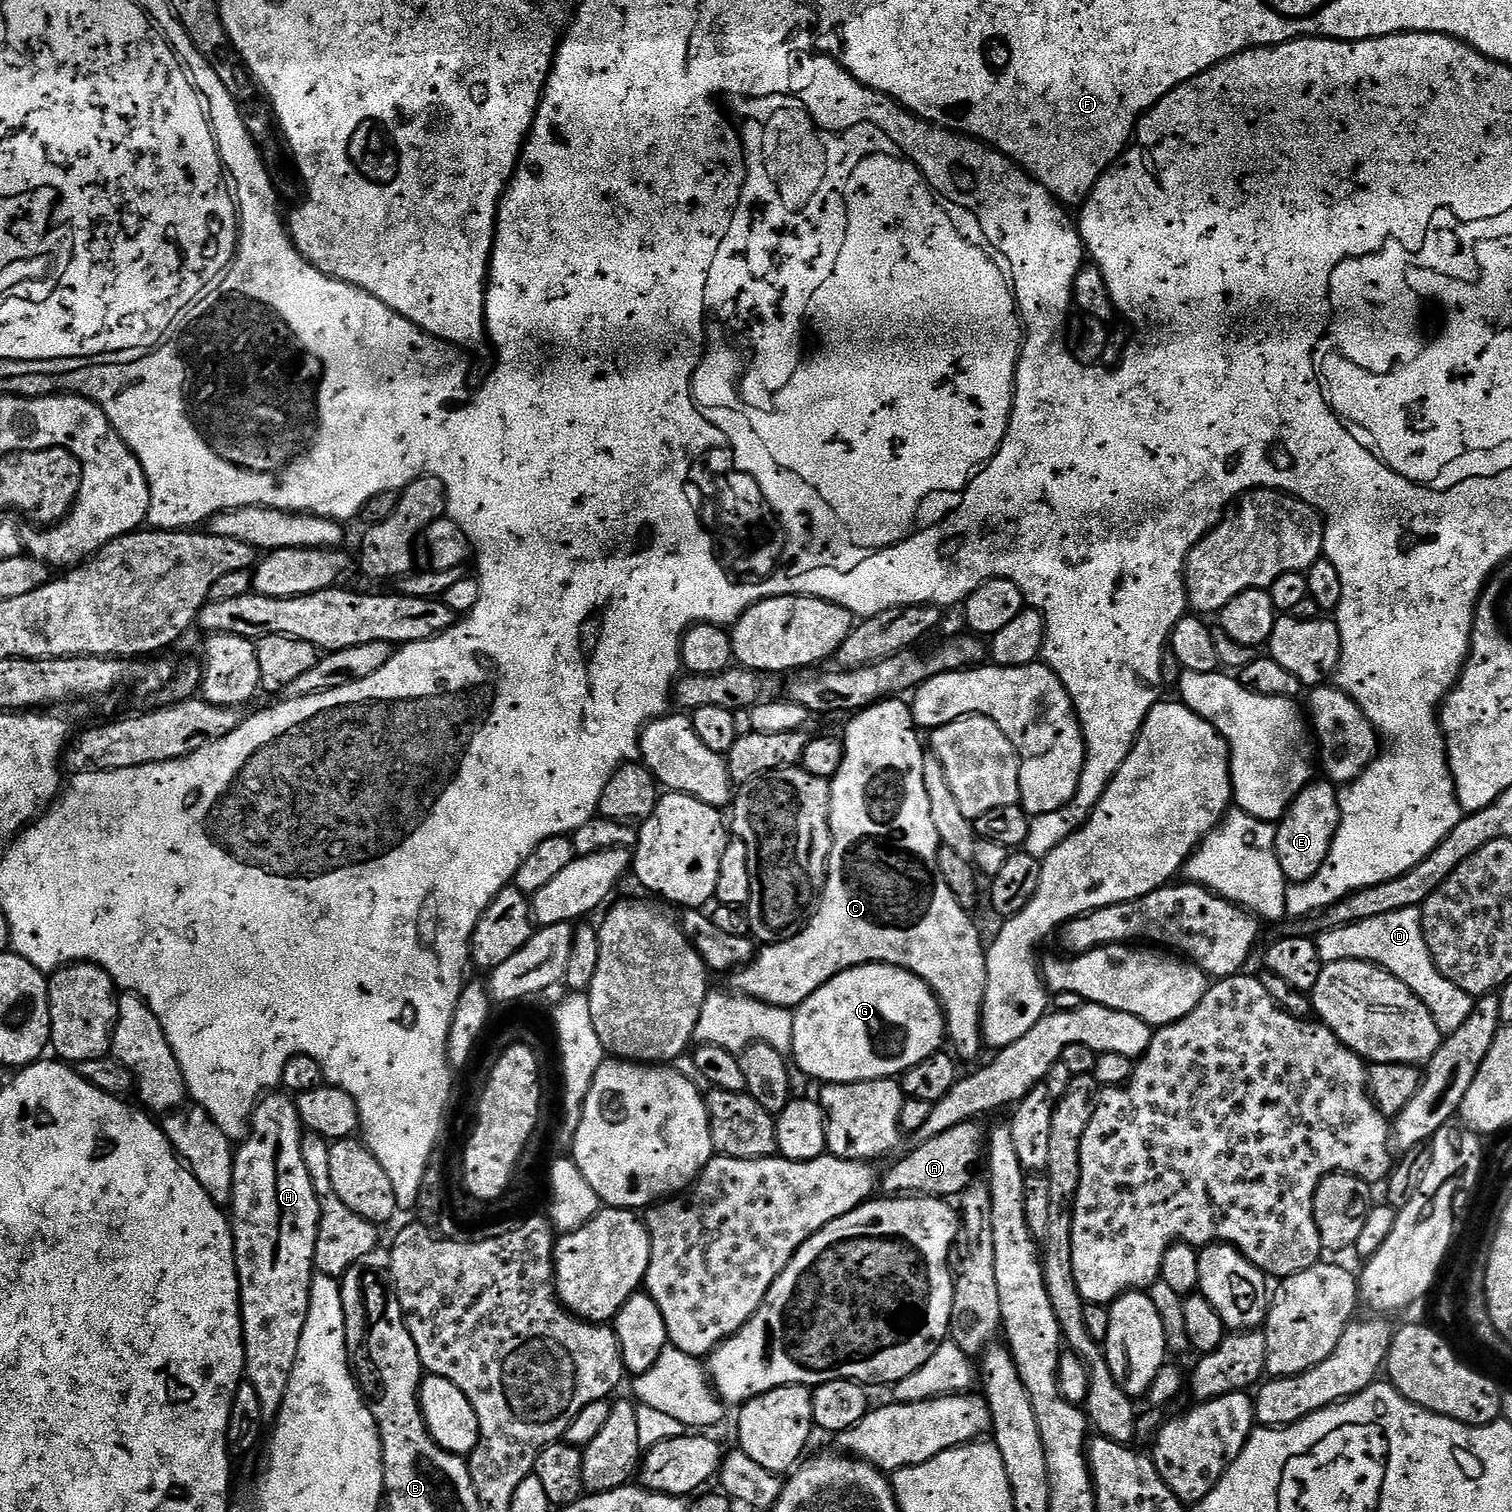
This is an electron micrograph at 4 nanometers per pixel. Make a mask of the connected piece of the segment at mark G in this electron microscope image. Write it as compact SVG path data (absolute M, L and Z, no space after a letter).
M863 964L830 978L830 982L826 982L826 986L814 990L814 994L810 994L810 998L806 998L806 1002L802 1002L799 1008L795 1009L794 1042L792 1043L790 1056L794 1064L794 1059L796 1059L797 1066L809 1076L809 1078L807 1077L809 1081L820 1080L821 1085L853 1084L854 1082L866 1082L867 1080L899 1078L904 1075L906 1070L910 1070L910 1066L918 1066L918 1062L922 1062L922 1058L930 1058L935 1052L941 1051L943 1044L940 1043L945 1043L945 1040L944 1010L940 1006L940 1001L936 999L935 992L932 991L931 986L925 980L918 978L914 973L908 972L904 968L896 968L893 964Z

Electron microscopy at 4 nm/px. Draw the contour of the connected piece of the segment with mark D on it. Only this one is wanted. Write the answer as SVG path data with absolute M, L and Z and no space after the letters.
M1420 908L1394 910L1394 914L1378 914L1378 918L1366 918L1362 922L1347 924L1341 928L1330 928L1315 937L1318 958L1324 964L1339 960L1361 960L1385 968L1398 982L1402 982L1430 1010L1438 1030L1447 1034L1458 1030L1470 1018L1474 998L1466 990L1454 986L1450 978L1442 978L1422 930Z

